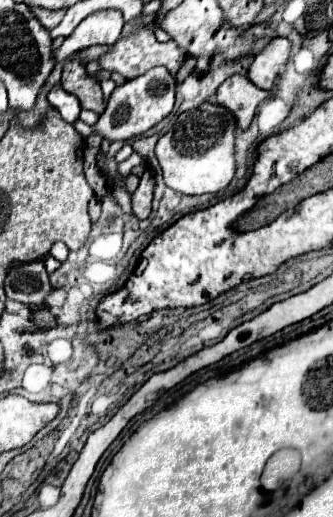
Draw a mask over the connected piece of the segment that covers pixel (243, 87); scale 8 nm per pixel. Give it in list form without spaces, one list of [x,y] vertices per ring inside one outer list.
[[[235,74],[219,86],[219,90],[215,94],[215,102],[227,104],[227,108],[237,116],[239,128],[247,130],[249,124],[253,122],[257,108],[273,96],[275,96],[273,90],[255,88],[255,84],[247,76]]]

